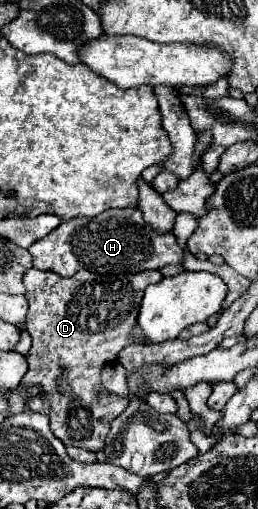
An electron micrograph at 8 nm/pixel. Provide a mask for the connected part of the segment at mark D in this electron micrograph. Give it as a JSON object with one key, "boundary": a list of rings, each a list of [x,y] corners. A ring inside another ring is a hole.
{"boundary":[[[36,268],[28,270],[24,276],[26,298],[28,298],[28,316],[26,316],[26,330],[32,336],[32,348],[28,352],[30,370],[22,378],[22,386],[42,386],[42,394],[46,398],[34,398],[30,402],[30,410],[38,410],[50,416],[50,430],[56,438],[60,438],[66,446],[80,446],[86,450],[102,450],[110,424],[122,410],[128,406],[128,398],[120,398],[114,394],[104,394],[106,388],[102,386],[100,372],[106,364],[118,360],[122,348],[130,344],[150,344],[150,342],[134,342],[130,338],[130,330],[138,318],[138,310],[142,304],[142,294],[146,286],[160,282],[164,276],[158,270],[152,272],[138,272],[126,276],[100,276],[88,270],[80,270],[70,278],[62,278],[54,272],[40,272]]]}

